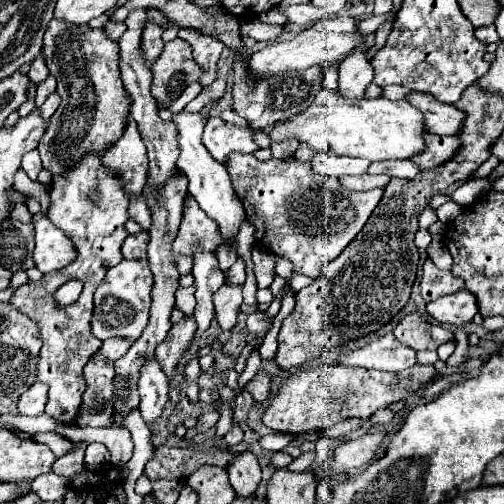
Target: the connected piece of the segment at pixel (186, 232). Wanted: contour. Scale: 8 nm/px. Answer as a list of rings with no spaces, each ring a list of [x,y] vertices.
[[[190,196],[186,202],[186,208],[184,208],[184,218],[182,218],[178,236],[172,244],[174,258],[178,254],[192,256],[196,242],[200,242],[202,248],[206,248],[206,250],[216,250],[220,244],[220,238],[218,238],[218,228],[214,224],[214,220],[210,220],[198,208],[198,204],[194,204],[194,200]]]

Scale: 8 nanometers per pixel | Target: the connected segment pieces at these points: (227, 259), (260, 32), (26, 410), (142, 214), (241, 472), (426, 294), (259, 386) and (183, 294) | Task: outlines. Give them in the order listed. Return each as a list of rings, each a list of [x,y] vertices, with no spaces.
[[[220,246],[220,248],[216,250],[216,254],[218,254],[218,260],[220,260],[220,268],[222,268],[222,272],[226,272],[226,270],[236,262],[236,254],[230,252],[228,246]]]
[[[256,18],[254,20],[244,20],[242,26],[240,26],[240,34],[242,36],[250,36],[250,38],[254,38],[258,42],[268,42],[268,40],[272,42],[282,32],[284,32],[282,26],[270,26],[270,24],[264,24],[264,22],[256,20]]]
[[[36,382],[28,392],[22,394],[22,400],[18,402],[18,410],[20,414],[26,416],[38,416],[44,412],[46,402],[48,402],[48,384]]]
[[[138,194],[130,200],[128,210],[130,210],[132,220],[136,220],[140,226],[144,226],[144,230],[150,230],[150,210],[148,210],[148,204],[146,204],[142,194]]]
[[[250,450],[242,452],[234,460],[234,464],[230,464],[228,474],[230,474],[230,484],[238,498],[250,498],[256,494],[260,484],[260,466]]]
[[[432,260],[424,262],[424,274],[422,274],[420,290],[422,290],[422,298],[426,302],[432,302],[432,300],[446,296],[446,294],[456,294],[462,288],[464,288],[464,280],[456,278],[450,270],[436,268]]]
[[[260,373],[247,385],[254,400],[264,401],[271,395],[270,377],[265,373]]]
[[[195,286],[190,287],[179,287],[178,290],[175,293],[175,304],[176,307],[180,310],[183,310],[183,313],[185,315],[192,315],[195,305],[196,305],[196,299],[195,299]]]

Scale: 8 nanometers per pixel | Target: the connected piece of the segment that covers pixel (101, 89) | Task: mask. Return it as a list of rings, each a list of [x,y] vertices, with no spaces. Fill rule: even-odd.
[[[52,18],[46,32],[44,32],[44,44],[42,52],[46,58],[46,66],[50,74],[58,82],[58,94],[62,96],[62,104],[56,110],[56,114],[50,120],[48,130],[40,138],[38,150],[42,156],[42,164],[46,170],[52,174],[62,174],[70,166],[74,166],[84,154],[88,152],[104,152],[118,136],[122,136],[124,126],[126,126],[126,116],[128,116],[128,106],[130,106],[130,96],[122,88],[120,80],[120,68],[118,68],[118,42],[110,40],[104,32],[104,28],[90,28],[88,24],[70,24],[66,20],[56,20]]]

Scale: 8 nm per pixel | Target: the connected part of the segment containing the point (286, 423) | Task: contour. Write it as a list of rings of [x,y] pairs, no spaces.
[[[416,364],[402,372],[382,372],[352,366],[320,366],[314,370],[298,370],[286,380],[270,408],[264,412],[264,424],[282,434],[304,434],[328,430],[338,422],[358,418],[368,420],[376,410],[388,408],[392,402],[406,400],[436,376],[434,366]]]

